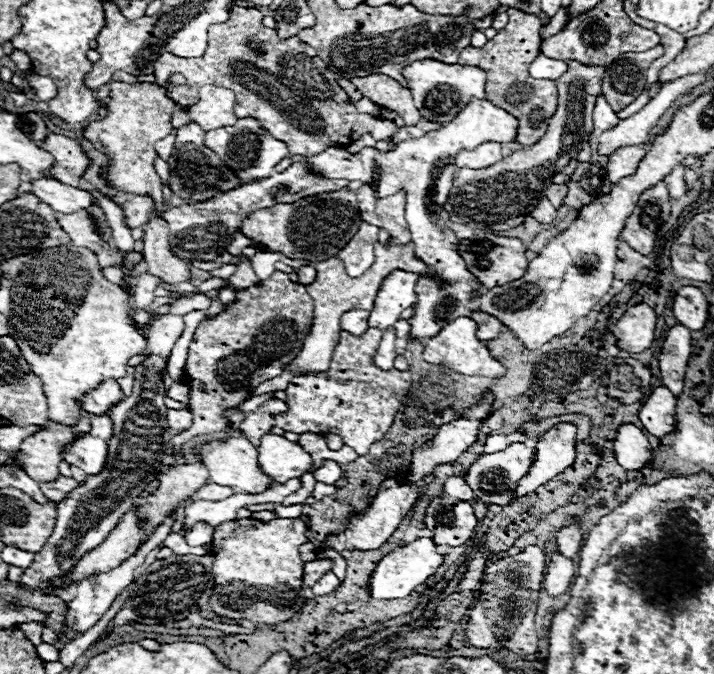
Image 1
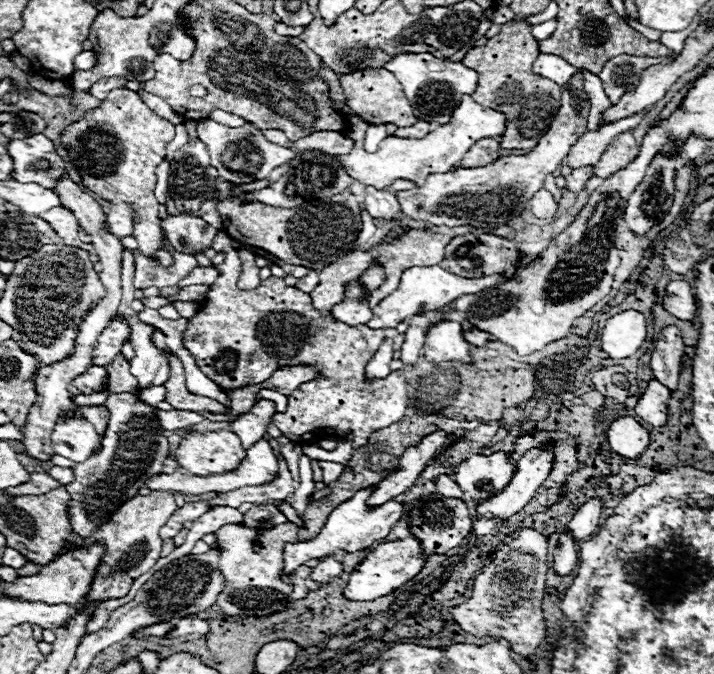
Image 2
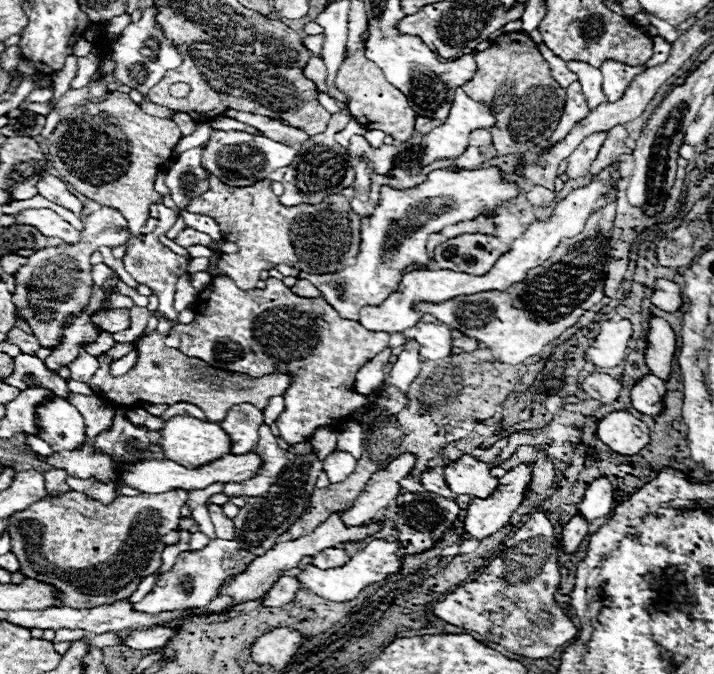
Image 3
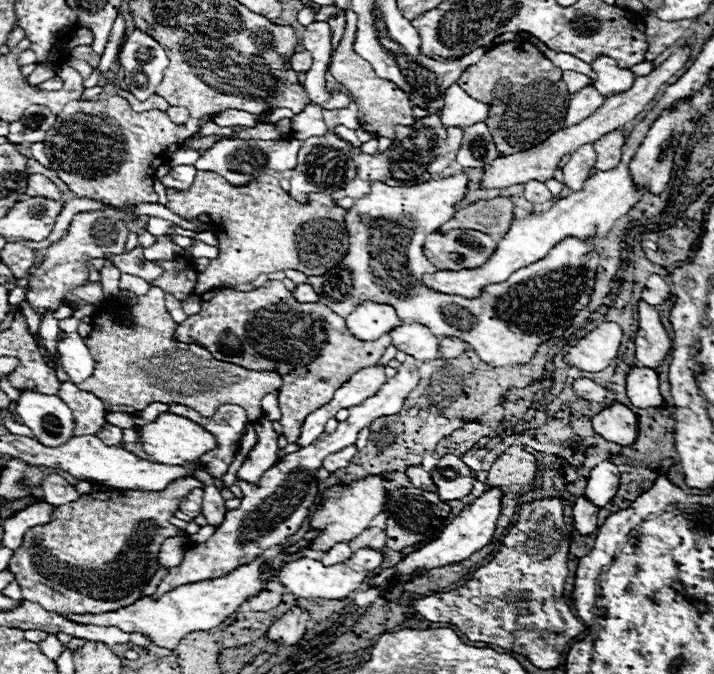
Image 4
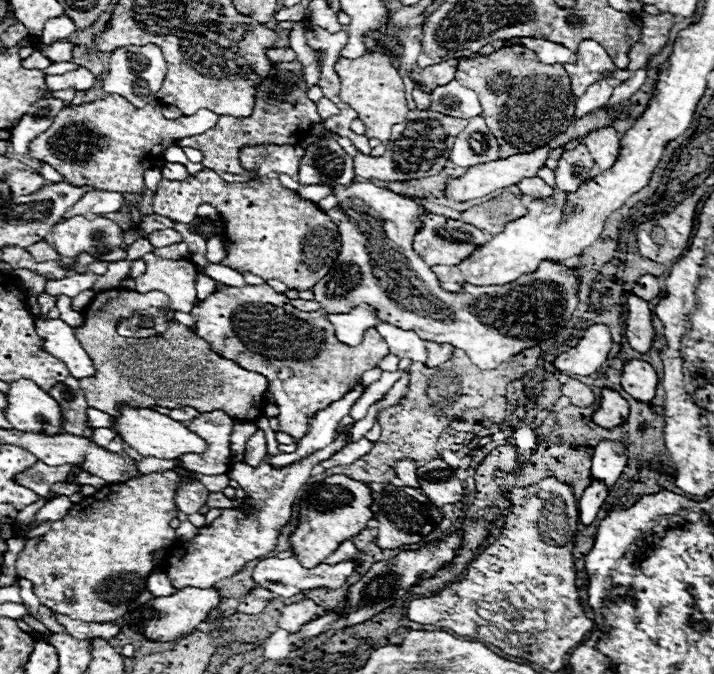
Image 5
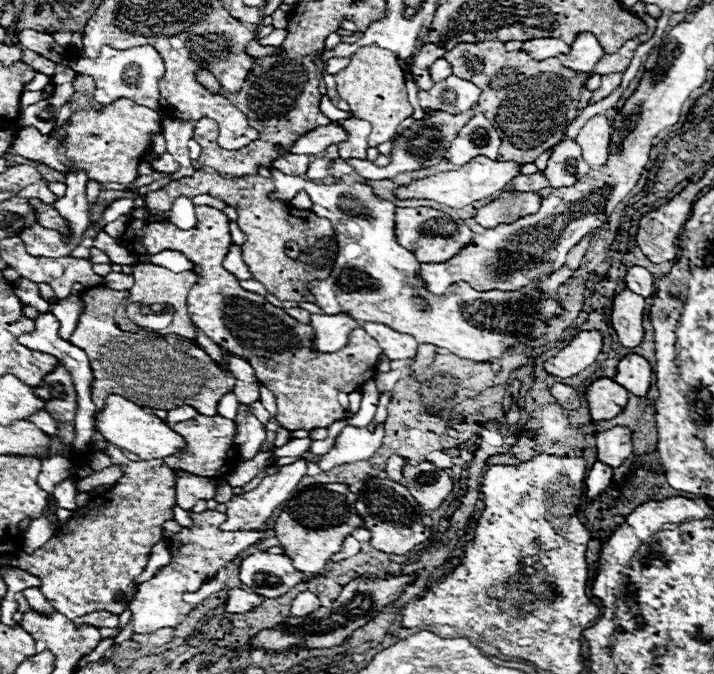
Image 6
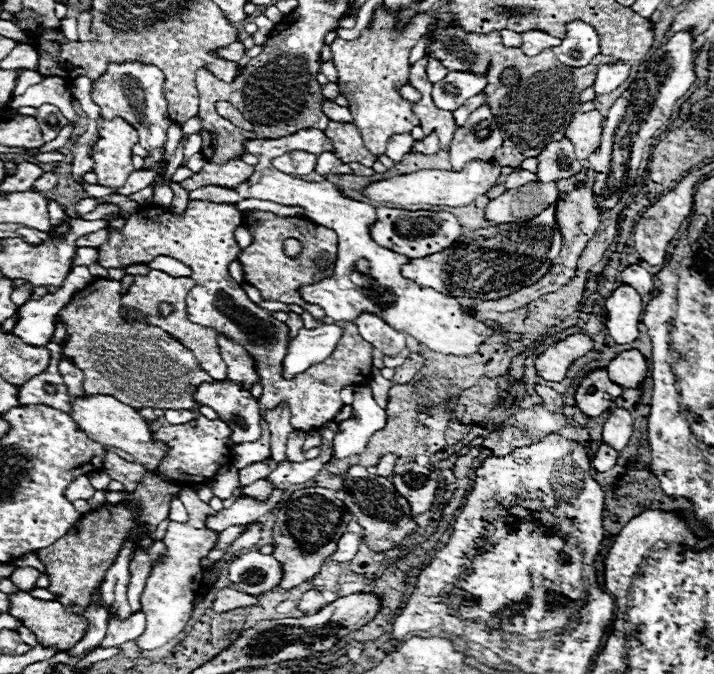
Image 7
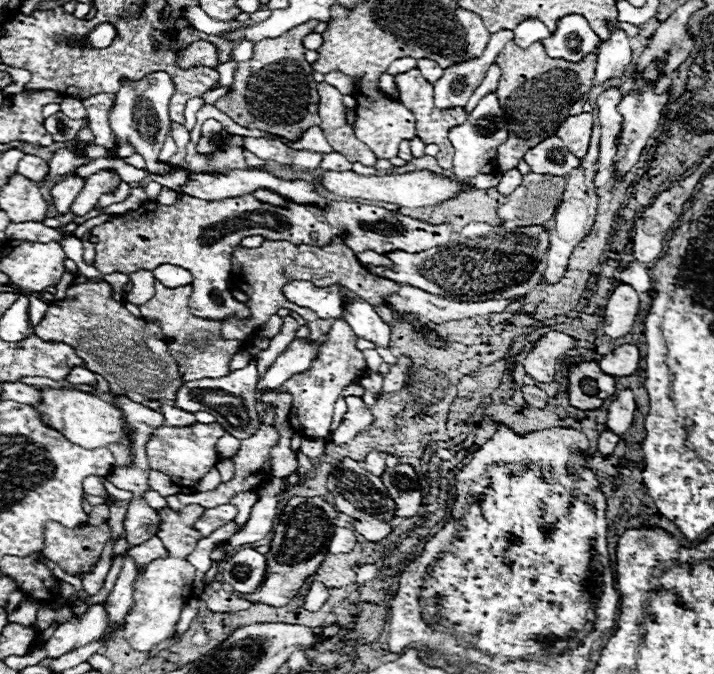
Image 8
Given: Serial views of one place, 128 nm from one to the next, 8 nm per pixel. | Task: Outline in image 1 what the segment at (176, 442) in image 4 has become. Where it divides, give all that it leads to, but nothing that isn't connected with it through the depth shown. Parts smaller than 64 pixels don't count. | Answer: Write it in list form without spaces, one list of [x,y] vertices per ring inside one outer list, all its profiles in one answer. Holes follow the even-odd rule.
[[[228,438],[228,440],[214,440],[210,444],[204,444],[198,452],[200,460],[206,464],[212,482],[222,484],[222,486],[230,486],[236,492],[244,492],[244,494],[256,494],[256,492],[264,492],[268,490],[274,482],[268,474],[264,474],[258,466],[258,448],[252,446],[248,440],[244,438]]]

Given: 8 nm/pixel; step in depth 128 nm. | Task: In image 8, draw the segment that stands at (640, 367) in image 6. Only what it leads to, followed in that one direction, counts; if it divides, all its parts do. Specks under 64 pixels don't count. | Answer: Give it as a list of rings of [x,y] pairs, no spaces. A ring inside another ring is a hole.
[[[624,344],[612,350],[608,356],[604,356],[598,364],[610,376],[632,376],[638,370],[638,362],[640,362],[638,348],[632,344]]]

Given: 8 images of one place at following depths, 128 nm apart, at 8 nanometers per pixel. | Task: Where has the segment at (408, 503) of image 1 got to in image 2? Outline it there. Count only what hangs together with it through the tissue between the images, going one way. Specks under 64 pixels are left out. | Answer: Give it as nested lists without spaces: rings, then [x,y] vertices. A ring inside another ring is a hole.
[[[368,486],[360,492],[356,492],[356,496],[352,496],[350,500],[346,500],[344,504],[340,504],[338,508],[332,510],[332,514],[328,516],[324,528],[320,530],[320,534],[316,538],[312,538],[310,542],[296,542],[296,544],[288,544],[284,556],[284,574],[290,574],[292,570],[296,570],[298,566],[302,566],[306,560],[310,558],[324,558],[324,556],[332,556],[336,554],[336,550],[342,552],[358,552],[358,550],[366,550],[370,548],[374,542],[386,538],[392,530],[392,526],[402,518],[404,512],[404,504],[396,502],[396,500],[388,500],[380,506],[370,508],[366,504],[368,496],[376,490],[376,486]]]

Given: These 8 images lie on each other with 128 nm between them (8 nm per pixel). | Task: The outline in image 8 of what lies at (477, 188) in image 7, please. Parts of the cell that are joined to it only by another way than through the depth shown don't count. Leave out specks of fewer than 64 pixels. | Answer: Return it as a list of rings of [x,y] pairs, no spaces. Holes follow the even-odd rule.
[[[348,170],[348,172],[326,172],[322,176],[322,186],[344,198],[382,200],[382,202],[404,206],[404,208],[418,208],[418,206],[432,206],[432,204],[440,204],[450,198],[456,198],[460,192],[466,190],[466,180],[454,174],[442,176],[430,170],[406,172],[406,174],[380,174],[380,176],[360,176]]]

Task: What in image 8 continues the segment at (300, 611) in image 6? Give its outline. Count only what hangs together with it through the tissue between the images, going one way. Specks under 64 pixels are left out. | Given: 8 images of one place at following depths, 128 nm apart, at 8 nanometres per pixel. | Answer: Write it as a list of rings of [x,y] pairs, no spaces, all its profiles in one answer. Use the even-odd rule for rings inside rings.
[[[314,582],[306,594],[306,600],[304,600],[304,608],[310,610],[310,612],[316,612],[322,608],[322,604],[328,600],[328,588],[320,582]]]

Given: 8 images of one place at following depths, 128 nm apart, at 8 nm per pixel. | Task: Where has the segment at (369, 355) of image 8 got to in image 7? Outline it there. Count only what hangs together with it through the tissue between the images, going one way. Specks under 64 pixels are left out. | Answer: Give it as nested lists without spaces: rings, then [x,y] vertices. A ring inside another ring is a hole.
[[[374,366],[374,372],[372,372],[372,378],[370,378],[368,386],[372,388],[378,406],[380,406],[382,410],[386,410],[386,404],[388,404],[388,392],[390,392],[392,384],[390,384],[390,380],[384,380],[384,378],[380,376],[380,370],[378,370],[376,366]]]

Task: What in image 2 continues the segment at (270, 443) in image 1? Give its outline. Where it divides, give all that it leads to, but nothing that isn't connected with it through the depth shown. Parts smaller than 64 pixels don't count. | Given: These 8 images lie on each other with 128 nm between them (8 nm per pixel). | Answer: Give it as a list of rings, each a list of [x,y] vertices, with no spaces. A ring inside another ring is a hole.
[[[260,438],[252,448],[246,450],[246,460],[240,464],[236,472],[226,472],[224,476],[184,476],[184,474],[158,474],[152,476],[146,486],[150,490],[174,490],[174,492],[186,492],[186,494],[202,494],[202,492],[230,492],[242,486],[260,486],[276,480],[278,476],[278,458],[266,438]]]

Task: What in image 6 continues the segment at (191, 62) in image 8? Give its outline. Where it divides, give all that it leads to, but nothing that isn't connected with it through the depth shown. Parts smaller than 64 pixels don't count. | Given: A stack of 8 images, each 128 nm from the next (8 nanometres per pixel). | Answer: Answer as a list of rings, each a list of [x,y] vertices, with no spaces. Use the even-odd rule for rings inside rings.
[[[252,40],[252,42],[248,44],[246,52],[248,52],[250,56],[254,56],[254,58],[264,58],[264,56],[276,56],[276,54],[280,52],[280,48],[278,48],[278,46],[262,46],[262,44],[258,44],[256,40]]]

